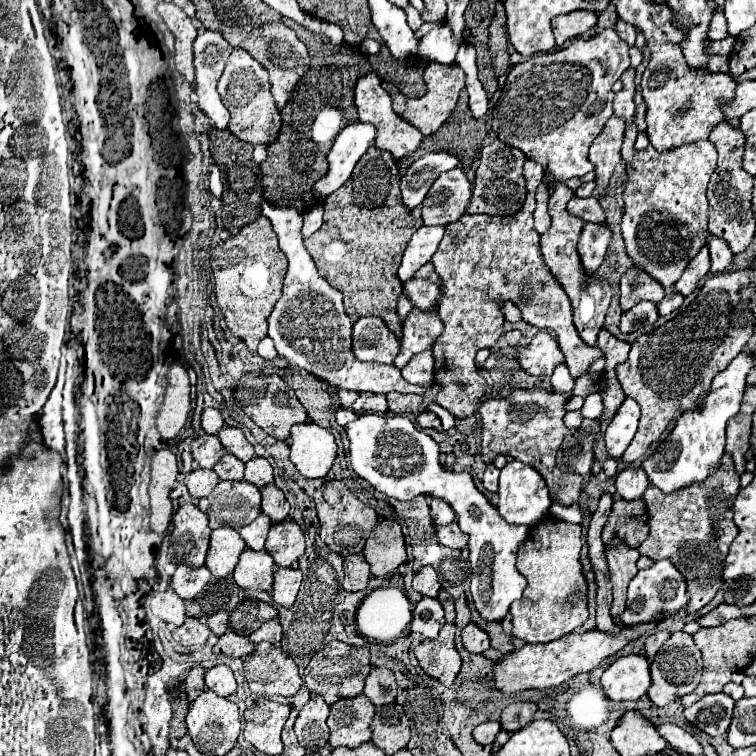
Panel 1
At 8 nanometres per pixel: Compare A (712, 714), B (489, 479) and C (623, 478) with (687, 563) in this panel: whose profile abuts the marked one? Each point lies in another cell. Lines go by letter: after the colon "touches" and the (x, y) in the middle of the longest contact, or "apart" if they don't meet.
A: apart
B: apart
C: touches (645, 491)

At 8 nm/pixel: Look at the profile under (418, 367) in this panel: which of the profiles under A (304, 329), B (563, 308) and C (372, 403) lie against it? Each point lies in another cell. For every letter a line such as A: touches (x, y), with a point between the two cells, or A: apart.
A: touches (402, 375)
B: touches (433, 363)
C: apart

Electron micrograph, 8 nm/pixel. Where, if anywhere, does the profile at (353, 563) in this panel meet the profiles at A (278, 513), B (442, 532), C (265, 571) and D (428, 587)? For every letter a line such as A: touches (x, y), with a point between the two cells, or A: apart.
A: apart
B: apart
C: apart
D: apart

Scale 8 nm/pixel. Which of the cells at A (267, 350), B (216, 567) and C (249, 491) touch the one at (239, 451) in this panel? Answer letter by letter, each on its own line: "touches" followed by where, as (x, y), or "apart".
A: apart
B: apart
C: apart

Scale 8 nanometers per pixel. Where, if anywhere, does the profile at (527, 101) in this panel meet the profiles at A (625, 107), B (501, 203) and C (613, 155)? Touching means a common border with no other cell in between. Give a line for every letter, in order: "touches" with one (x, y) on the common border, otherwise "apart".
A: touches (612, 104)
B: touches (513, 147)
C: touches (591, 144)

